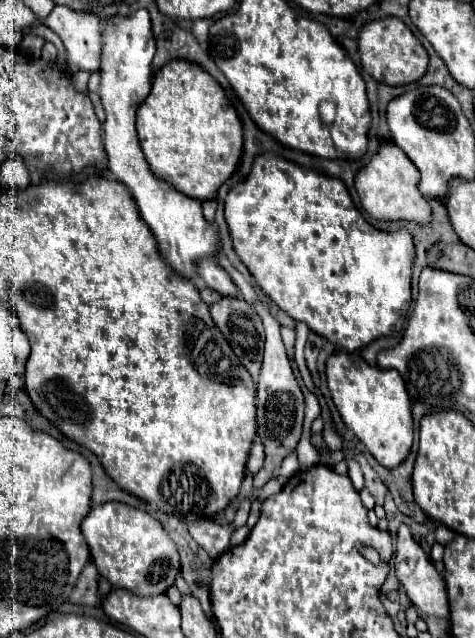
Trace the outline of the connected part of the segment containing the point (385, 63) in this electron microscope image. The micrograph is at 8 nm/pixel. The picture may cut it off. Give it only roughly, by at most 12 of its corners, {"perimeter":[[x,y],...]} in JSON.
{"perimeter":[[400,18],[366,24],[362,68],[388,86],[418,82],[428,52]]}

